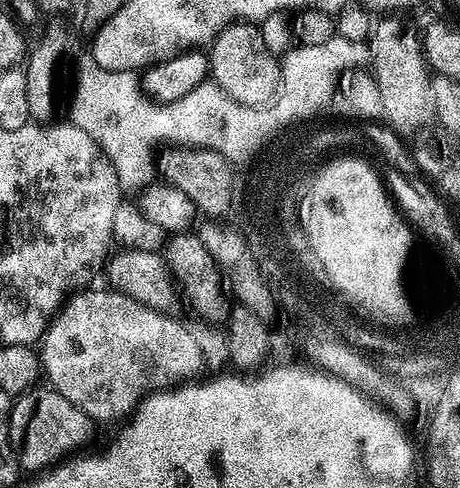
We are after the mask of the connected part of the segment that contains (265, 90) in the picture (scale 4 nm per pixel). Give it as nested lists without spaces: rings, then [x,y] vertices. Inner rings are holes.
[[[238,21],[219,32],[209,46],[207,57],[212,83],[218,85],[225,96],[247,107],[264,104],[280,84],[278,57],[265,46],[259,26],[250,21]]]

